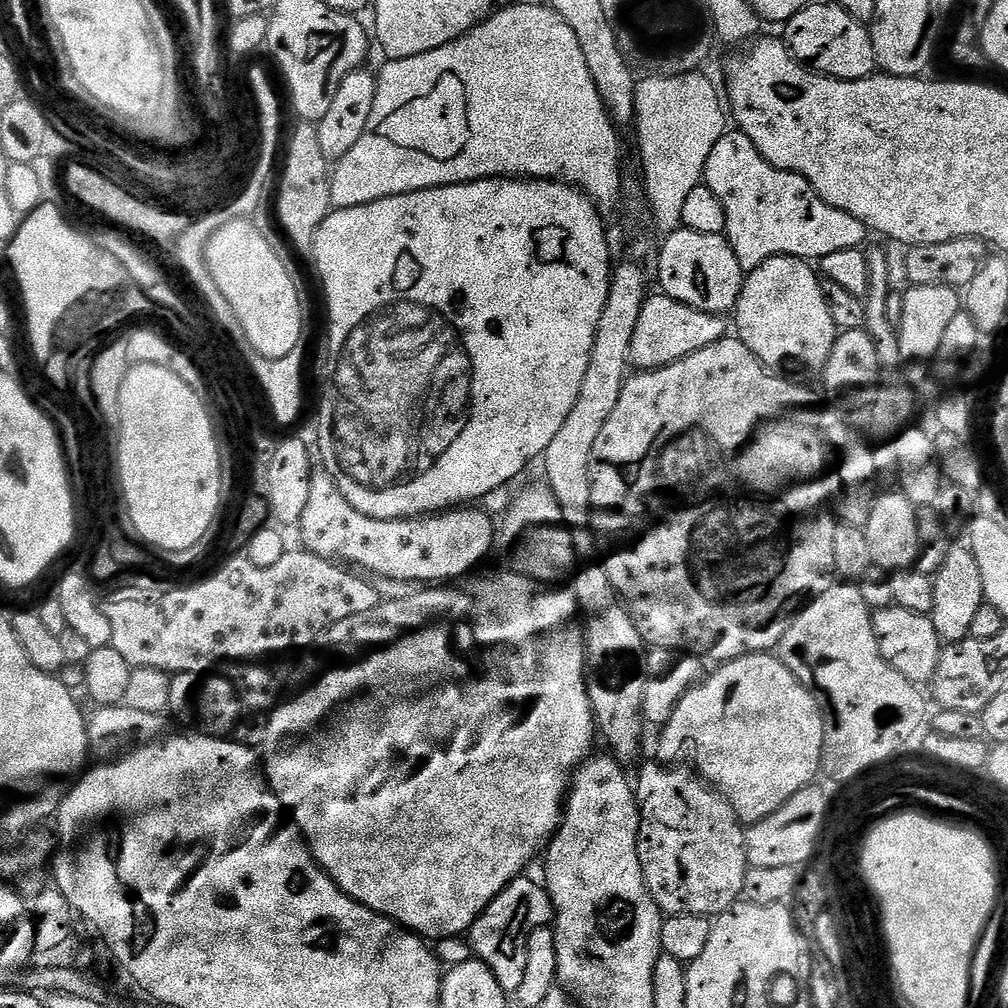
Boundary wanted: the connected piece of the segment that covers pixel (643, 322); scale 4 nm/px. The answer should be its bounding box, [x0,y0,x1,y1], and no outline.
[630,294,730,370]

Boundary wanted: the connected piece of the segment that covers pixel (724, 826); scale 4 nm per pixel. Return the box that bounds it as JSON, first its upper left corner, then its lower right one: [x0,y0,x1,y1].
[634,762,749,918]

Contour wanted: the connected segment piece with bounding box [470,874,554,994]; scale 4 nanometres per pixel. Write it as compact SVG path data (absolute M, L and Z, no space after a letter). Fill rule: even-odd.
M521 874L510 881L506 890L486 906L486 910L470 929L472 955L481 960L498 978L498 986L509 994L518 990L522 977L526 975L526 946L530 942L530 934L534 930L549 927L554 920L552 900L548 890L539 879L531 880L528 874Z

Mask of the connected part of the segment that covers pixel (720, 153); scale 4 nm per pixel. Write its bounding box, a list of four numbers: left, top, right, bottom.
[703,130,870,270]

